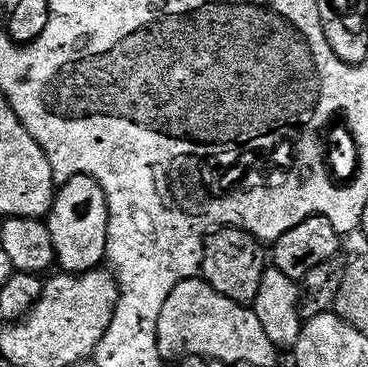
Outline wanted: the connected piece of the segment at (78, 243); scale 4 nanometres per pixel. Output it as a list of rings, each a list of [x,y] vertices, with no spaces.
[[[74,176],[62,181],[55,193],[51,213],[45,217],[45,223],[53,238],[58,267],[63,267],[60,269],[64,273],[93,272],[106,261],[109,206],[105,190],[101,190],[101,186],[93,178]]]

